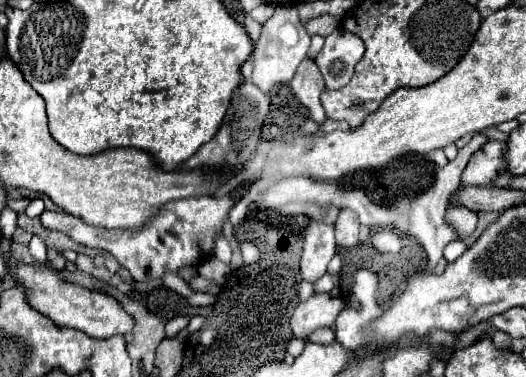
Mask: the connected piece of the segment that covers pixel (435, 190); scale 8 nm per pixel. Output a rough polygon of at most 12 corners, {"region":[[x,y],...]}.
{"region":[[476,133],[414,201],[410,235],[420,239],[432,273],[458,237],[446,221],[448,197],[470,155],[488,139]]}

